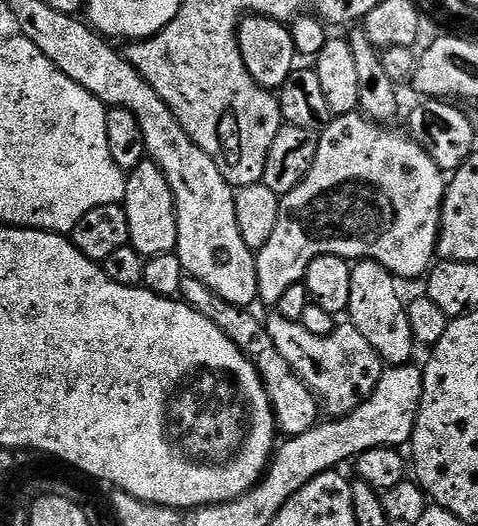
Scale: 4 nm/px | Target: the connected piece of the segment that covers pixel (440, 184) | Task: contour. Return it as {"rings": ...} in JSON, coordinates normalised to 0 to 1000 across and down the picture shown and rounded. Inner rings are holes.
{"rings":[[[745,211],[720,222],[701,222],[692,236],[667,253],[663,302],[655,302],[655,317],[646,317],[646,333],[638,333],[638,340],[630,340],[630,348],[621,348],[621,356],[613,356],[613,363],[598,367],[586,380],[579,432],[571,432],[571,447],[563,447],[563,462],[554,462],[554,470],[546,470],[538,477],[533,506],[538,508],[542,572],[548,578],[567,580],[567,584],[582,582],[588,561],[596,561],[596,553],[605,553],[605,546],[628,540],[642,519],[646,500],[655,500],[655,492],[672,485],[705,485],[713,492],[736,500],[747,496],[787,496],[797,500],[797,508],[805,508],[828,530],[877,525],[877,529],[883,529],[900,513],[912,494],[918,470],[927,375],[935,369],[937,338],[931,335],[929,323],[918,321],[914,310],[906,310],[906,302],[879,279],[866,260],[849,251],[843,251],[845,255],[824,253],[822,245],[808,236],[778,230],[776,224]]]}

